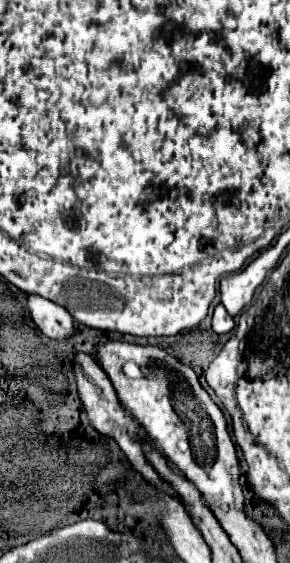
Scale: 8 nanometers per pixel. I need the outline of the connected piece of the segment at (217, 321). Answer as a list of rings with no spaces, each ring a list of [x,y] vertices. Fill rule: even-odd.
[[[218,304],[214,308],[214,316],[212,316],[212,330],[216,334],[228,334],[234,328],[234,320],[232,316],[226,312],[226,308],[222,304]]]

